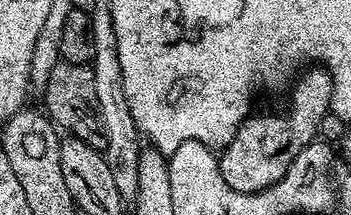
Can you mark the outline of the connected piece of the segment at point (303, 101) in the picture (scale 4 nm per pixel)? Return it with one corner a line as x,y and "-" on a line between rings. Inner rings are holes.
325,71
315,72
319,73
302,74
303,81
301,77
294,86
295,99
291,110
284,117
249,117
237,131
233,143
218,154
221,179
225,179
233,191
260,193
277,184
289,171
293,159
316,140
319,121
331,108
331,77

